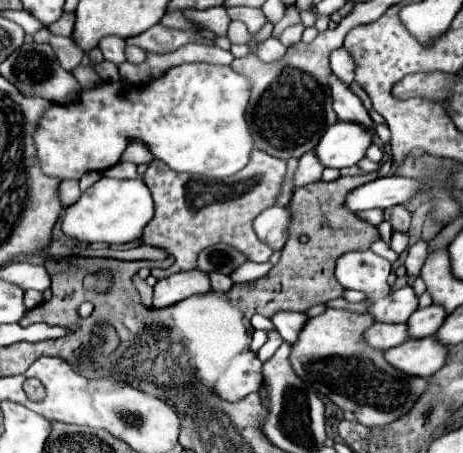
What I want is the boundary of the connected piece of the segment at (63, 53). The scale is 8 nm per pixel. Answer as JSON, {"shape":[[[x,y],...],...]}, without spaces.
{"shape":[[[41,28],[41,30],[35,34],[35,42],[47,42],[47,44],[51,44],[53,50],[55,50],[55,54],[57,54],[59,64],[61,64],[67,72],[73,72],[73,70],[81,64],[83,52],[73,44],[71,38],[53,36],[47,28]]]}

